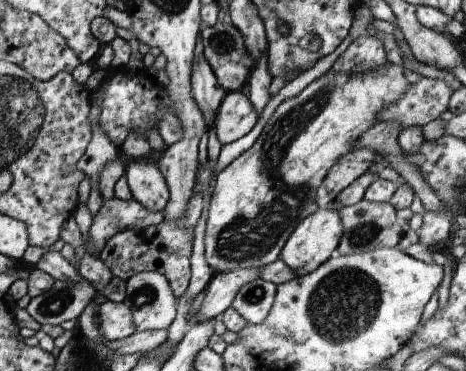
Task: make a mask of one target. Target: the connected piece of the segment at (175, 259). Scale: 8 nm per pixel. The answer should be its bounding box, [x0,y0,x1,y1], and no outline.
[98,194,205,299]

